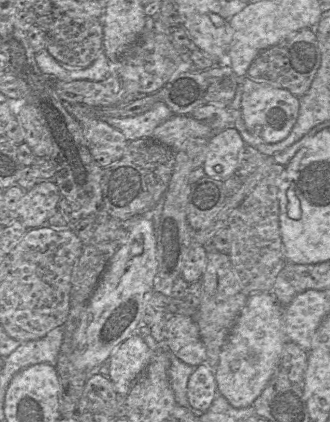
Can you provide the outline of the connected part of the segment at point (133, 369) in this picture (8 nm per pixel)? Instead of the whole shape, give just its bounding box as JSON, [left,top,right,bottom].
[109,334,153,395]

